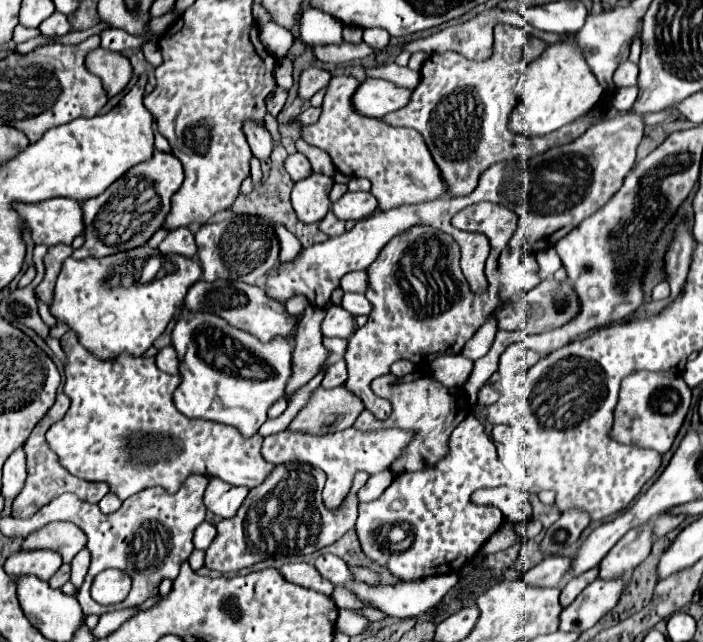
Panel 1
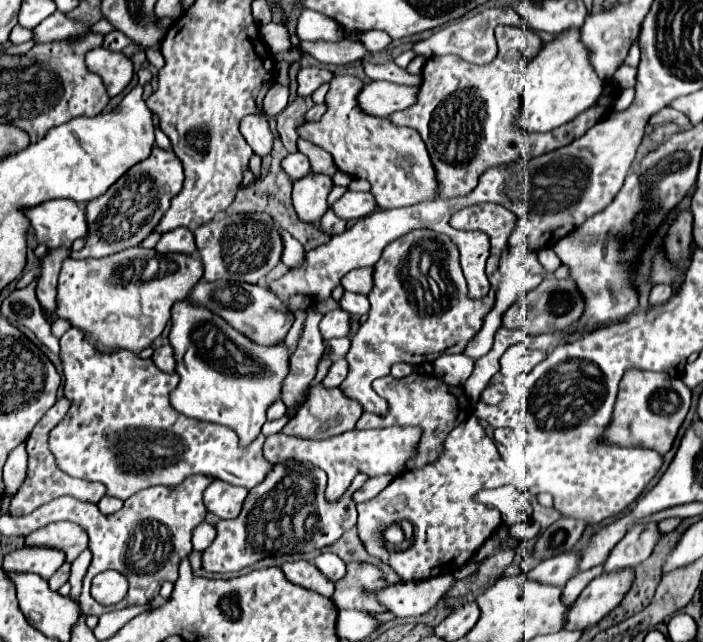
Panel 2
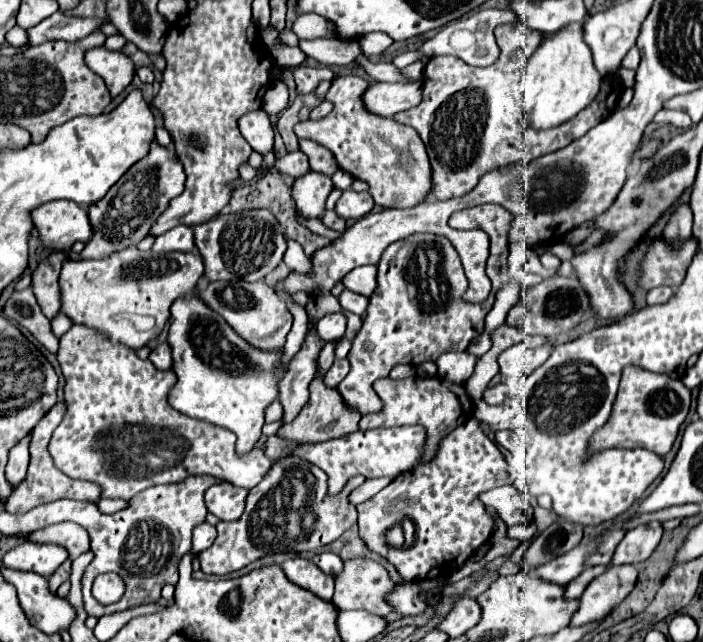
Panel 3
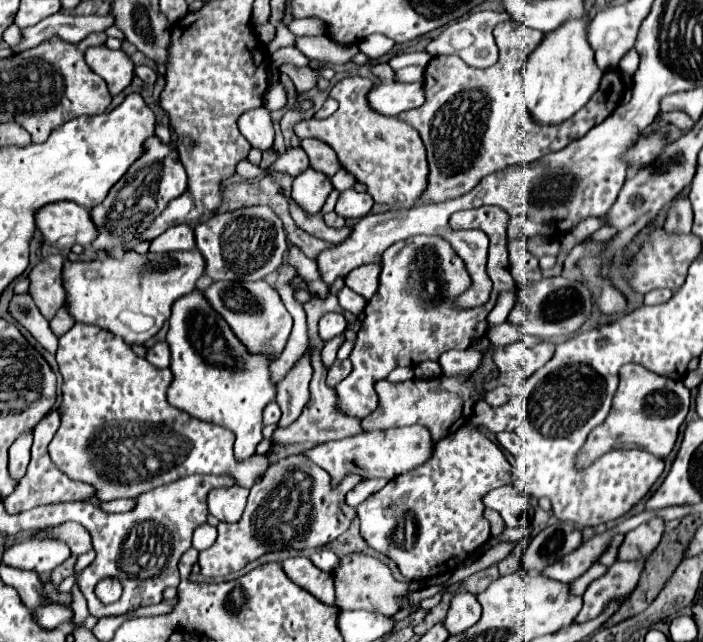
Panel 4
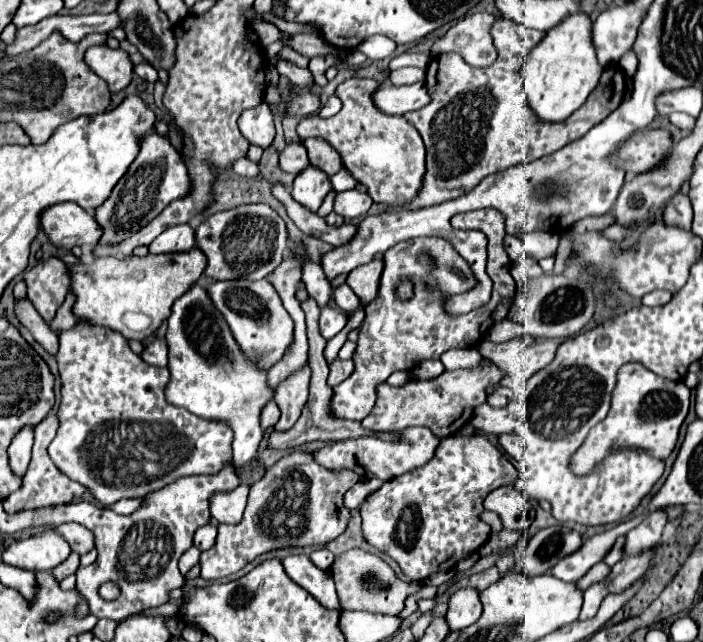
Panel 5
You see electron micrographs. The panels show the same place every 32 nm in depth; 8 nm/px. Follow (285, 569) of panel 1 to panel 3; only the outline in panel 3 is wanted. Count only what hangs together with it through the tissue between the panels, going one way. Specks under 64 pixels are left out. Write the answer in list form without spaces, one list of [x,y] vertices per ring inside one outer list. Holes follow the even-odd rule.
[[[298,558],[298,560],[288,560],[282,564],[282,570],[286,574],[286,578],[314,594],[318,594],[324,600],[332,600],[332,592],[334,592],[334,580],[330,576],[324,576],[324,572],[320,572],[316,568],[316,564]]]

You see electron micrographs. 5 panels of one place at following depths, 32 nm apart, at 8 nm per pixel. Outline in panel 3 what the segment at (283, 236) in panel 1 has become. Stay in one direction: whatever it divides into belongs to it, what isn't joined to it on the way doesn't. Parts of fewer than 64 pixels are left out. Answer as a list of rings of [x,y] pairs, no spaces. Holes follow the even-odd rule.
[[[286,238],[286,244],[288,244],[288,248],[284,252],[284,264],[290,270],[294,268],[296,272],[308,272],[308,256],[304,254],[302,246],[292,238]]]

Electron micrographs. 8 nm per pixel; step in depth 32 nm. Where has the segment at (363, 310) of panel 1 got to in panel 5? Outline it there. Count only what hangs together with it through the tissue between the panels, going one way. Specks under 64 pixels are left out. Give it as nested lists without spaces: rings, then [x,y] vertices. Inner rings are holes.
[[[342,284],[340,288],[334,290],[334,298],[336,298],[336,304],[346,312],[354,312],[354,310],[362,308],[362,300],[346,284]]]

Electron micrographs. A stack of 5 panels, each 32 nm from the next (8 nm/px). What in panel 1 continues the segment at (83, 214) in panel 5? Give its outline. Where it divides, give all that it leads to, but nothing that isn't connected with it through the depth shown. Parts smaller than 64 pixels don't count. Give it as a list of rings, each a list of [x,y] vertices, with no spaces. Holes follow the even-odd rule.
[[[50,198],[36,204],[16,202],[14,210],[30,230],[34,244],[72,244],[72,240],[82,234],[82,210],[76,200]]]

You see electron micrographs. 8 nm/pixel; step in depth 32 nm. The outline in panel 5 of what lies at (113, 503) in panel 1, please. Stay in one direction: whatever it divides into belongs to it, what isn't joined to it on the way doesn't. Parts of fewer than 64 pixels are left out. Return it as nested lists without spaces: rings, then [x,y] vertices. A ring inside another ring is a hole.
[[[118,500],[118,502],[114,502],[114,504],[106,506],[106,508],[116,512],[116,514],[132,514],[138,506],[140,506],[140,500]]]

